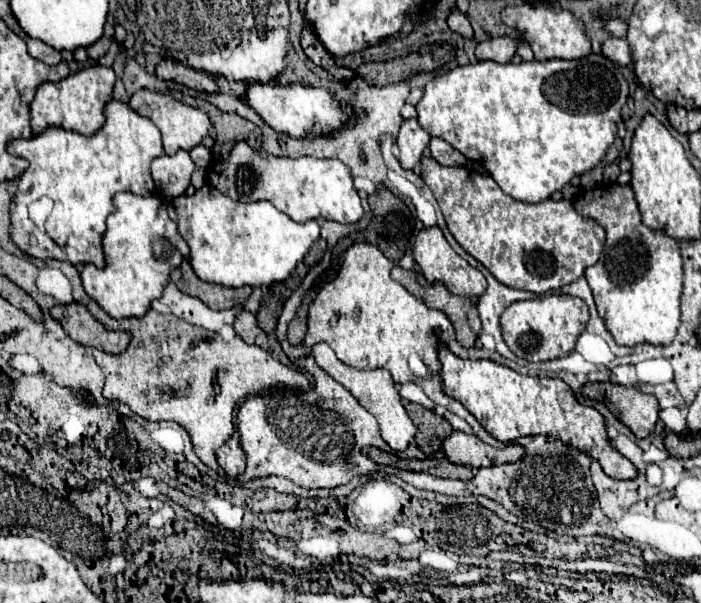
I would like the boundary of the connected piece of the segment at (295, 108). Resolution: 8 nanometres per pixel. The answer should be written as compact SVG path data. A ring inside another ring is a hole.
M248 84L244 92L244 102L276 132L284 132L292 138L316 138L320 134L334 132L348 122L348 114L324 88L280 86L280 84Z

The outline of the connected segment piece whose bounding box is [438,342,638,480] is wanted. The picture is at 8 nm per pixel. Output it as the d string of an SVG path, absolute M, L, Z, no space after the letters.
M438 342L438 360L442 364L440 376L444 394L460 400L496 440L512 442L528 434L556 436L558 440L576 446L578 450L596 458L602 464L602 470L612 478L626 480L638 474L632 462L610 446L604 416L596 408L580 404L564 380L524 376L492 360L460 358L452 354L444 342Z

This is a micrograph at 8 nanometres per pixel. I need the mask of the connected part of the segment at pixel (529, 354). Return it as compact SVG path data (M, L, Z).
M552 294L510 304L502 314L502 334L516 356L530 362L544 362L568 356L574 350L578 336L584 332L588 318L590 312L584 300L566 294Z

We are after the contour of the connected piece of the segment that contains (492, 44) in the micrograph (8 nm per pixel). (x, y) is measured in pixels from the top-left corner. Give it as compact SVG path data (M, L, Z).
M496 36L490 40L484 40L476 48L478 60L492 60L492 62L510 62L516 54L516 42L510 36Z

